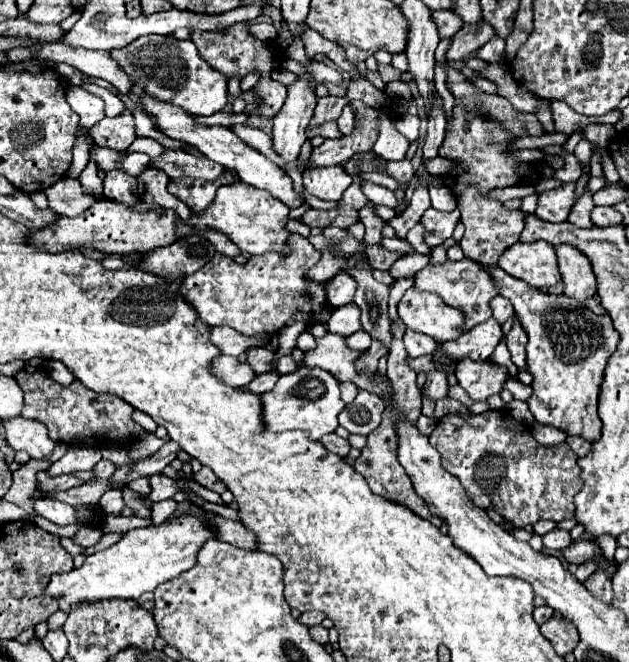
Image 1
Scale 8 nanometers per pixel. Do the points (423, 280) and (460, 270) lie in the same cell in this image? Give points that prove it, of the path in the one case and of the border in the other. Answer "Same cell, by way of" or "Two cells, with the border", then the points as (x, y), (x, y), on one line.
Same cell, by way of (442, 273)

